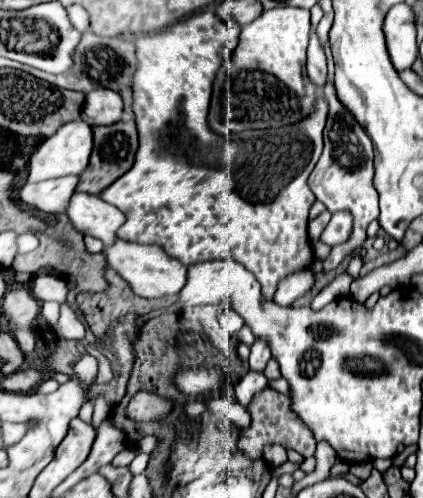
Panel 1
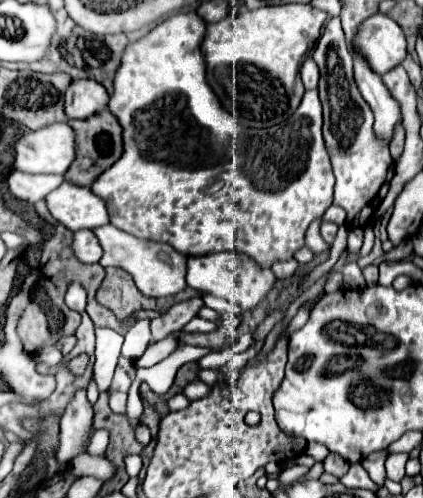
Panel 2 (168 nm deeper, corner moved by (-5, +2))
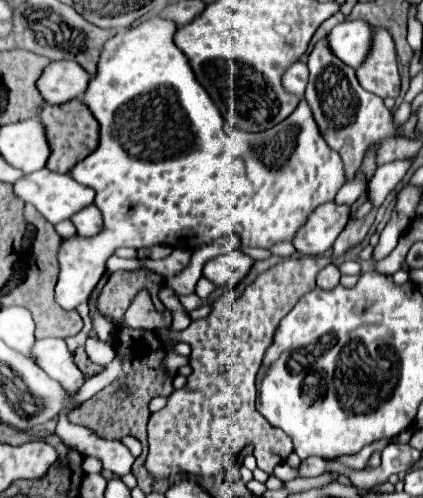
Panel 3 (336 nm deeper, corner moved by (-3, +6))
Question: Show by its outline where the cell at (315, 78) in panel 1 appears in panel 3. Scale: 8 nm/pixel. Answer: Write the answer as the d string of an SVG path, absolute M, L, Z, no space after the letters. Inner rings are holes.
M295 62L285 70L285 74L281 78L281 84L289 94L295 94L295 96L301 98L303 92L305 92L305 86L307 86L307 76L309 76L307 64L305 62Z

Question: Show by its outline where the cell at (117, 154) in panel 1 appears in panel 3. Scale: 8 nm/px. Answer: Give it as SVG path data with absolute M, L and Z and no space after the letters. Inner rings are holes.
M73 98L59 106L41 104L39 120L47 132L47 142L51 148L51 156L47 158L45 166L53 172L67 174L79 160L83 160L87 154L95 150L95 144L99 144L99 124L97 120L93 120L91 112L79 98Z

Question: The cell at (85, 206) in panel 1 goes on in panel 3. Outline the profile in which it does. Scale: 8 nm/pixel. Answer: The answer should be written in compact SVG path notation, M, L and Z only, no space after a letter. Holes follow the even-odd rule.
M47 168L25 174L17 182L13 182L11 188L19 200L33 204L41 212L41 216L47 218L51 224L57 224L61 220L69 220L75 212L79 212L79 208L93 204L93 198L95 198L95 192L91 188L81 186L79 182L71 180L69 174L57 174L57 172L51 172Z

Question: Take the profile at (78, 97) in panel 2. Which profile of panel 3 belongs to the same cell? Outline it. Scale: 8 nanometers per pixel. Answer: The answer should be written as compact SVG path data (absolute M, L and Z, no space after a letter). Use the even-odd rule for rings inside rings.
M53 60L37 80L39 94L47 104L63 104L83 94L89 74L73 60Z

